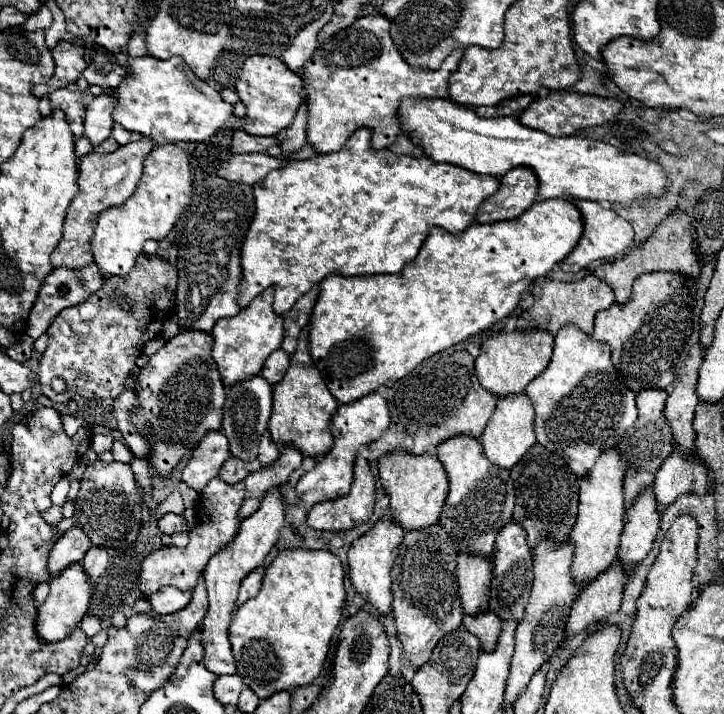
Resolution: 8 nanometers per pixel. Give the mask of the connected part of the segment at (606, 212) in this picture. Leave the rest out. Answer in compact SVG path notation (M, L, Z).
M571 200L571 202L579 208L579 212L583 216L583 234L581 234L581 240L577 242L577 246L573 248L573 252L559 264L563 272L579 272L581 268L585 268L587 264L591 264L595 260L615 258L615 256L625 254L629 248L633 248L633 244L635 244L633 228L611 208L603 208L599 202L591 202L591 200Z

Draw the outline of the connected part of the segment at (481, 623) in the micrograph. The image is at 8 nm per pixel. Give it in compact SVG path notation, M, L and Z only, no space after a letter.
M481 612L477 616L465 616L463 618L463 626L473 632L479 640L481 640L481 646L483 650L493 650L495 644L497 644L497 638L501 634L501 622L497 618L495 612Z

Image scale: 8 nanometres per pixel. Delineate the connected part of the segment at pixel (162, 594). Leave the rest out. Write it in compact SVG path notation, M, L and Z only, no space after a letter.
M165 586L147 598L155 614L173 614L183 610L191 602L191 592L181 592L177 588Z

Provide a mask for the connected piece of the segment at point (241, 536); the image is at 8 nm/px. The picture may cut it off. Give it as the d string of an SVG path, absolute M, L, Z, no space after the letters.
M273 488L265 494L263 502L261 502L261 508L249 516L247 520L241 522L241 528L239 532L235 534L233 542L223 550L223 552L217 552L207 568L205 568L205 584L207 584L207 592L209 592L209 610L201 622L201 644L205 648L205 666L217 674L217 676L223 676L223 674L235 674L235 660L233 660L233 654L231 654L231 644L229 644L229 638L227 638L227 630L229 630L229 624L231 624L231 616L237 608L237 592L239 592L239 586L241 586L241 580L253 572L255 568L259 568L265 560L265 556L269 554L269 550L275 546L279 534L281 534L281 526L283 526L283 520L285 520L285 508L283 508L283 496L281 496L281 490L279 488Z

